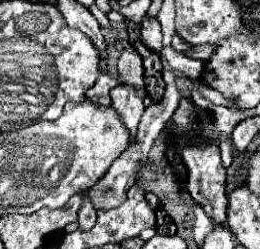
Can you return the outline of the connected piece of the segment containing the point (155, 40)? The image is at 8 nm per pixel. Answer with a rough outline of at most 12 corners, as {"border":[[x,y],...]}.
{"border":[[143,19],[141,43],[151,53],[161,53],[161,25]]}

